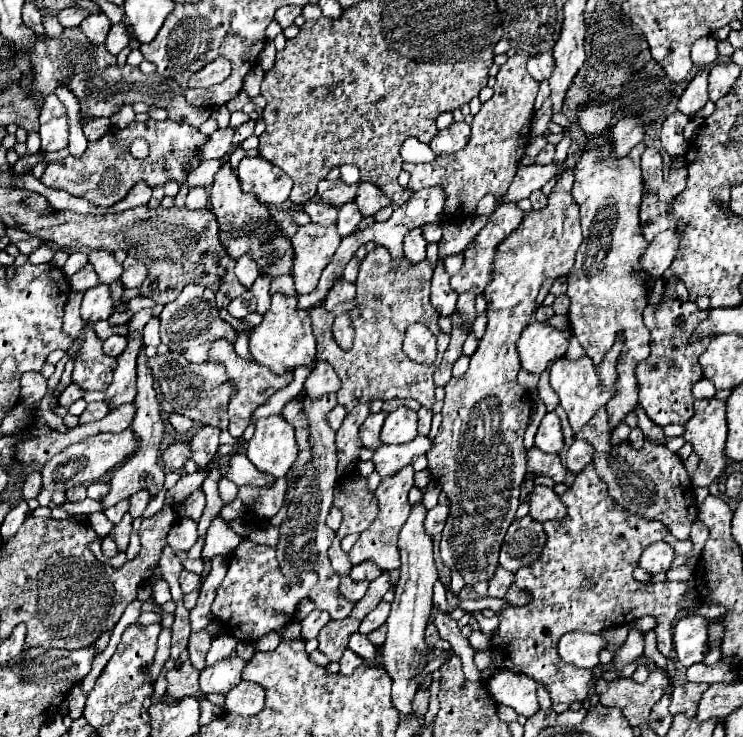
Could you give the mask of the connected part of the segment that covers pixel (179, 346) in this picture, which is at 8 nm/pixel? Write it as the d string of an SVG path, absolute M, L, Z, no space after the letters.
M198 284L184 286L180 296L164 306L160 314L160 338L164 344L170 346L172 352L184 354L190 362L206 362L206 354L210 348L208 344L212 344L216 338L228 338L230 342L236 340L234 328L218 316L214 292Z

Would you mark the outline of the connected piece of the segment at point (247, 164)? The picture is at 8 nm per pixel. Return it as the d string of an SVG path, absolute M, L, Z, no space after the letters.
M262 156L242 158L236 174L242 192L256 194L258 200L262 200L264 204L280 206L290 196L292 180L278 166L266 162Z

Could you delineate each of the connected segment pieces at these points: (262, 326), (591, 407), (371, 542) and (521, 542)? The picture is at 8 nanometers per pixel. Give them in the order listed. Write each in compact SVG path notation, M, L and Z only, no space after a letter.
M282 292L272 294L272 304L270 304L268 312L264 314L264 320L248 332L248 346L250 346L252 358L258 364L262 364L278 374L288 368L306 366L314 360L316 338L310 328L310 316L306 310L300 310L296 306L296 296L286 296Z
M582 356L578 360L558 358L554 362L554 366L550 368L550 386L558 394L560 404L568 414L568 422L570 422L570 428L574 434L580 432L590 422L590 418L598 412L598 408L606 406L610 402L610 398L614 396L614 388L604 388L604 386L608 386L608 382L600 380L598 370L588 356Z
M406 466L406 468L402 468L402 472L396 472L394 476L386 476L386 478L380 480L380 484L378 484L378 488L374 492L376 498L378 498L378 504L380 504L380 514L372 522L372 526L360 534L358 542L348 552L352 566L358 566L358 564L362 564L366 560L378 564L380 570L392 570L392 568L400 566L400 556L398 556L396 540L398 540L398 532L400 532L402 524L408 520L408 514L410 514L408 492L414 486L412 478L414 478L414 468Z
M530 516L516 518L508 528L500 550L502 568L516 572L518 568L532 564L542 554L544 544L546 532L542 528L542 522L536 522Z

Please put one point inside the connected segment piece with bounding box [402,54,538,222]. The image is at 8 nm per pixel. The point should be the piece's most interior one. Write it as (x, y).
(500, 131)

